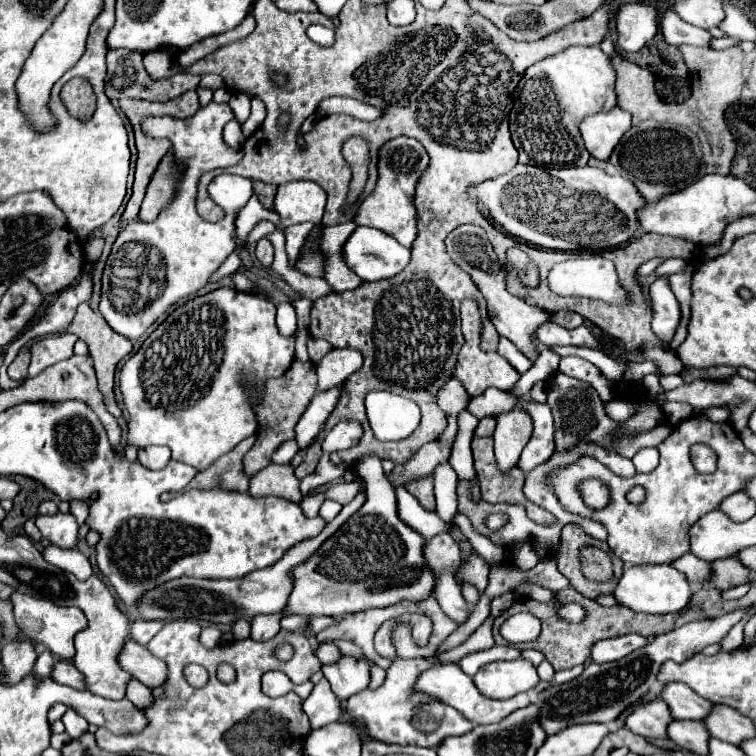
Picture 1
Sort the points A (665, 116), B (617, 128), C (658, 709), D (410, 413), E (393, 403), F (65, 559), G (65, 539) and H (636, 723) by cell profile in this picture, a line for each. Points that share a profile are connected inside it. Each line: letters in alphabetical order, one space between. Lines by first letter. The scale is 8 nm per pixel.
A
B
C H
D E
F
G

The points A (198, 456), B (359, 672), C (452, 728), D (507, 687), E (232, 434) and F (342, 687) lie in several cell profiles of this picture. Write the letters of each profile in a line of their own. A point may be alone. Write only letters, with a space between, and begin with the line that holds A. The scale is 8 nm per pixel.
A E
B F
C
D

